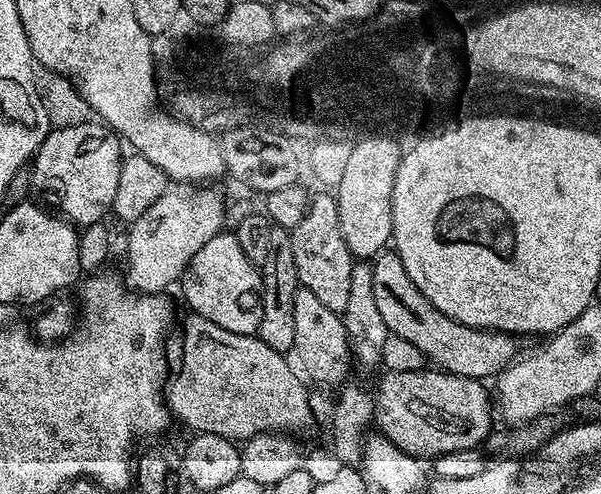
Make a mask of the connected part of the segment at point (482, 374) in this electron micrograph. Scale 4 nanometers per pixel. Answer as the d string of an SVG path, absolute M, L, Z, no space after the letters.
M387 249L372 260L372 293L376 293L376 306L380 309L380 317L384 317L384 325L392 335L404 337L404 341L416 345L420 349L423 360L430 359L439 371L447 371L450 375L459 375L465 379L489 380L497 376L514 362L519 354L515 336L497 331L480 331L476 327L460 325L460 321L452 321L440 309L436 309L416 289L412 277L404 269L404 261L400 261L397 251Z

